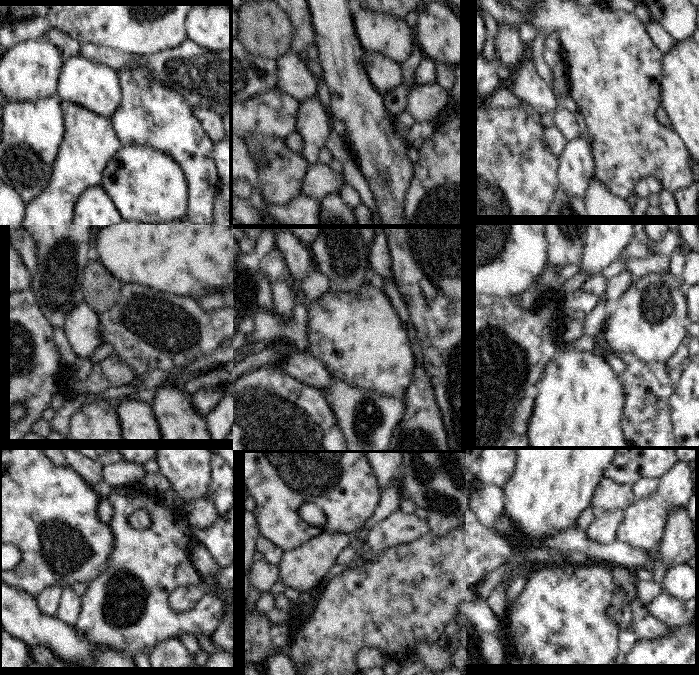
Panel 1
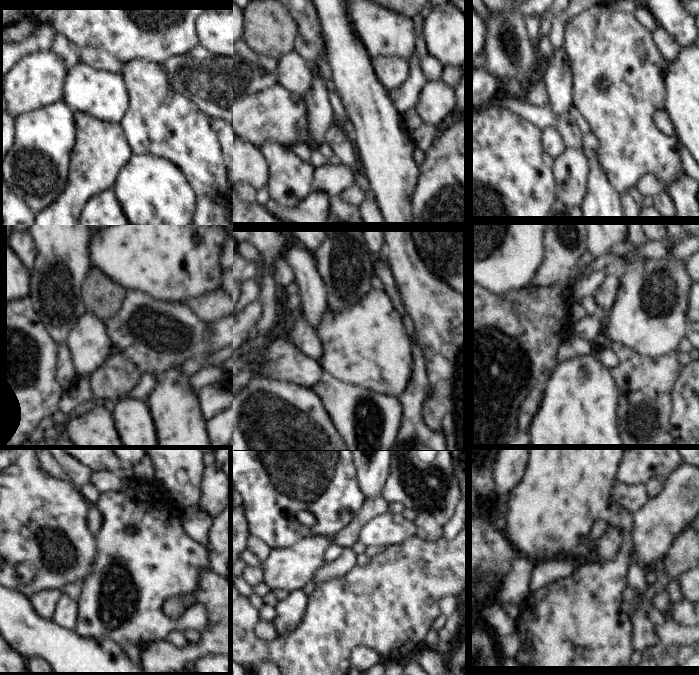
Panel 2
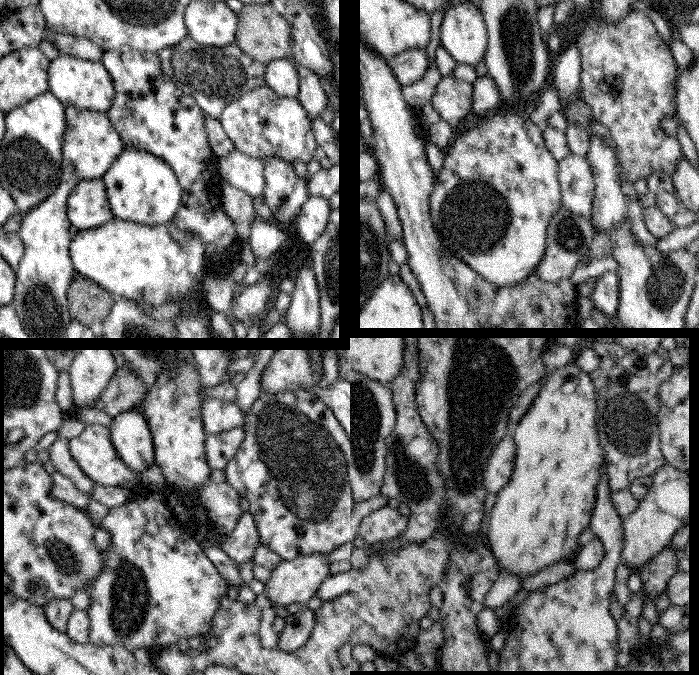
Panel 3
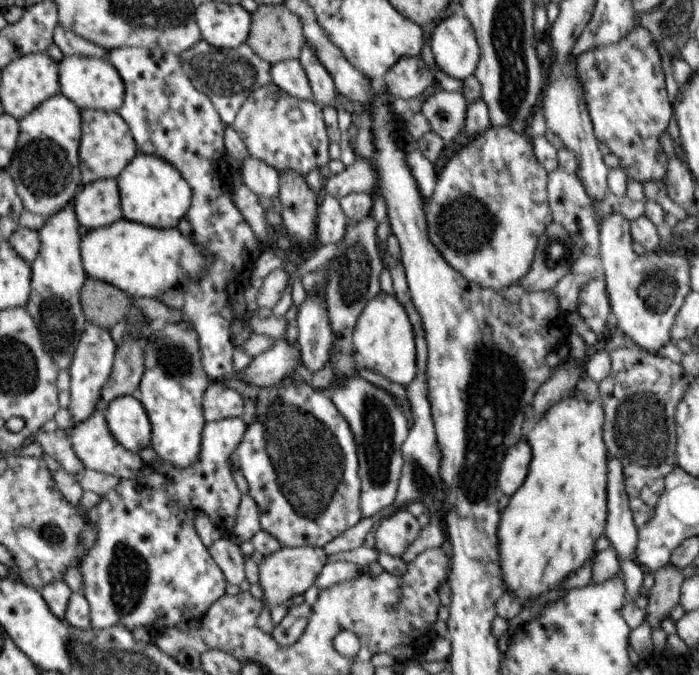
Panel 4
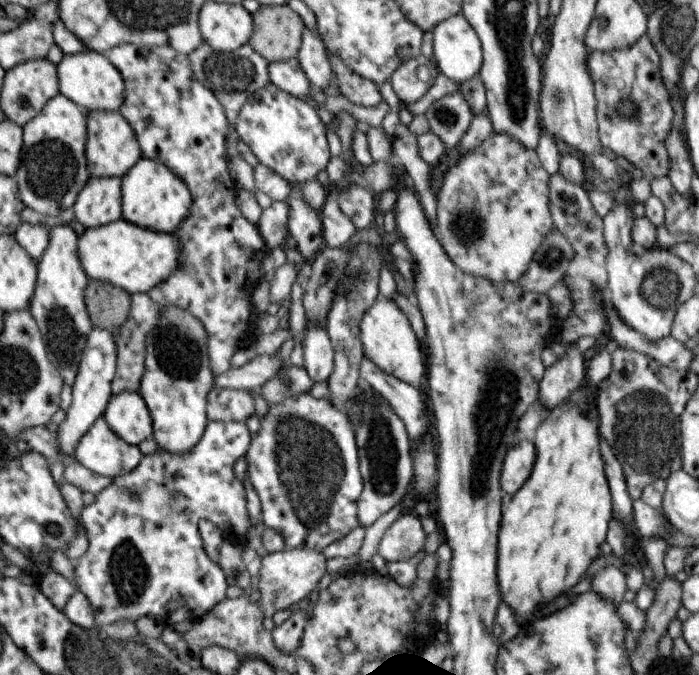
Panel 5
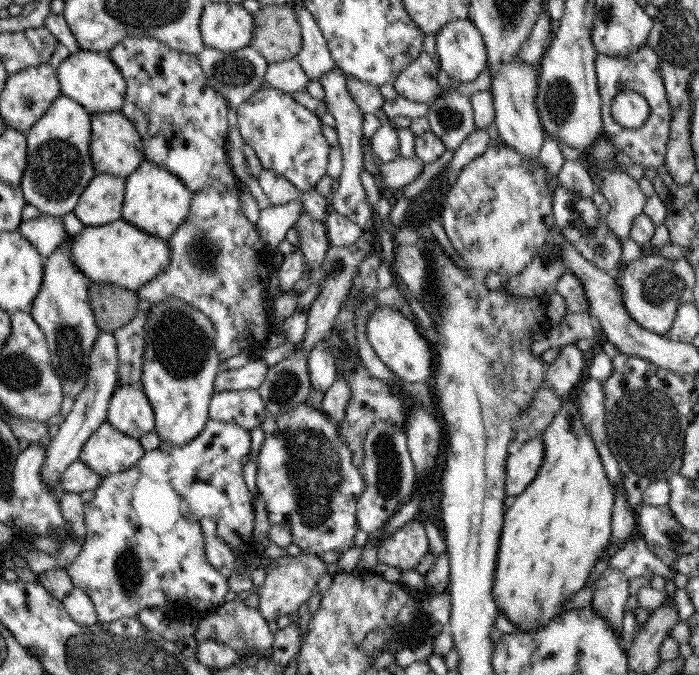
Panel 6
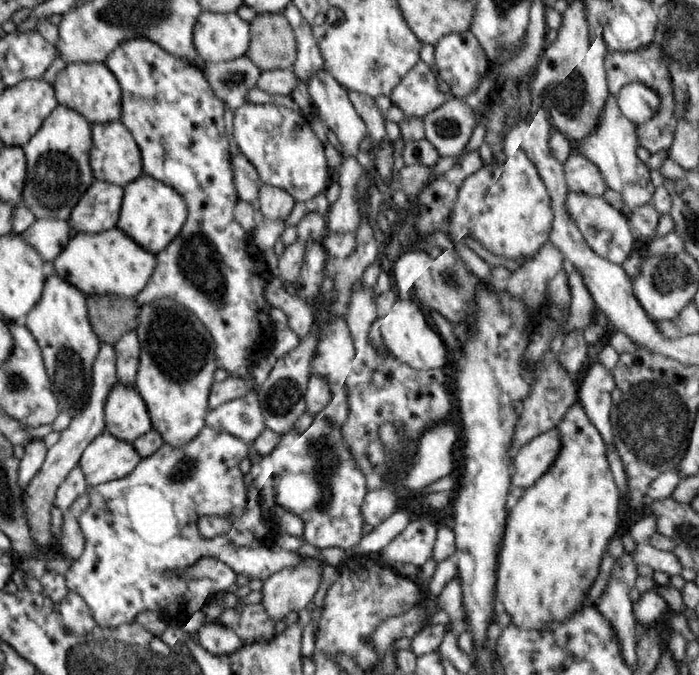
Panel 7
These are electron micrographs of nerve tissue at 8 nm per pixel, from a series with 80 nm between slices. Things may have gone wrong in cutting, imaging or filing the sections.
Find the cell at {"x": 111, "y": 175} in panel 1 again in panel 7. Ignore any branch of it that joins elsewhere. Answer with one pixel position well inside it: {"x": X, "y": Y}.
{"x": 152, "y": 213}

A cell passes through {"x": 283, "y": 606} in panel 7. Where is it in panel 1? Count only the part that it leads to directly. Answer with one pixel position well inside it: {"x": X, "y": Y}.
{"x": 306, "y": 568}

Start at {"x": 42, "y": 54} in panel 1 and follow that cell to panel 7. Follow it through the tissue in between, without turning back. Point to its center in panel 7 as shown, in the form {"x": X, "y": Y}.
{"x": 19, "y": 111}

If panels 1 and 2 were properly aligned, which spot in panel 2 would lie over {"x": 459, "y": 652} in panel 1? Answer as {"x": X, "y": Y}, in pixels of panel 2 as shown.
{"x": 445, "y": 650}

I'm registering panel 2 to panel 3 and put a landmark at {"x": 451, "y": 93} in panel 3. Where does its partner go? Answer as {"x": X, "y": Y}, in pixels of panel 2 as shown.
{"x": 438, "y": 99}

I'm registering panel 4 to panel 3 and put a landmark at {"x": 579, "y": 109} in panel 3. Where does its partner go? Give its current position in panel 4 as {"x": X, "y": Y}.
{"x": 569, "y": 119}

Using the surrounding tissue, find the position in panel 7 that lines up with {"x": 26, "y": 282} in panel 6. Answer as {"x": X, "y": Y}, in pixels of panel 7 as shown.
{"x": 20, "y": 291}

